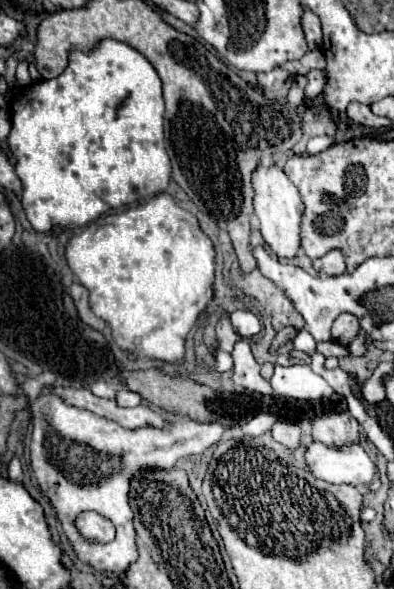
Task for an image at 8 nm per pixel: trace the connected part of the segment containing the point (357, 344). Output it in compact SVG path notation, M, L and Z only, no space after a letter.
M360 331L360 333L348 343L348 351L350 351L352 357L362 357L362 355L366 355L366 351L368 351L368 339L366 339L366 333L364 333L364 331Z

